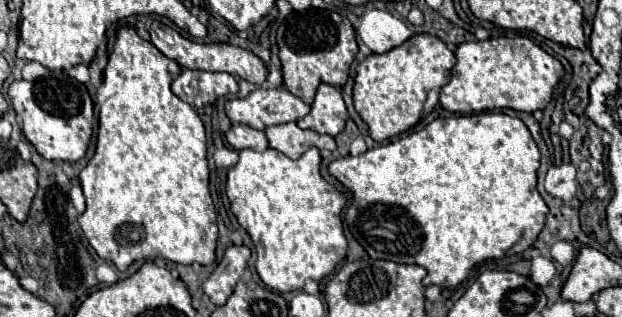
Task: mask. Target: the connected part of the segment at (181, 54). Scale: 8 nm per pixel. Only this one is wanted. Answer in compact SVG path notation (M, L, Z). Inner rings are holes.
M154 21L150 27L150 37L152 43L158 47L158 51L162 51L166 57L174 59L180 67L184 69L202 69L202 71L226 71L230 75L236 75L240 79L246 79L250 83L262 85L266 81L266 65L262 63L260 57L256 57L252 51L228 45L228 43L212 43L212 45L204 45L204 43L194 43L186 37L182 37L178 31L174 31L168 25L162 25L160 21Z

